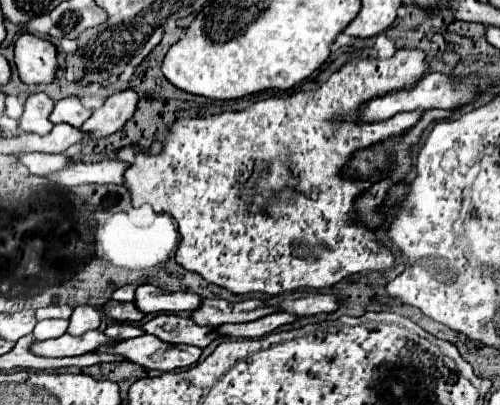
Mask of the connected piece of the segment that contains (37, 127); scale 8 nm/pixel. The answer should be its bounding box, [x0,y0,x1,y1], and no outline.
[19,93,55,135]

